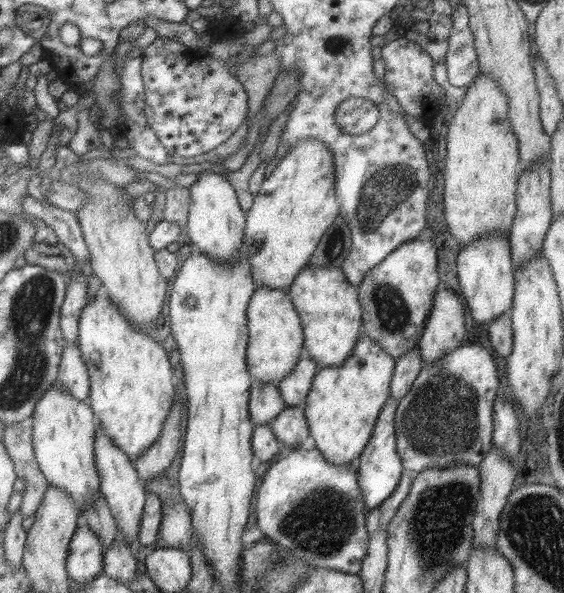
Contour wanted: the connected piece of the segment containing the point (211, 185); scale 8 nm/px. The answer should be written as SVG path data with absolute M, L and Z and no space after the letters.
M203 171L188 189L191 203L186 234L191 237L194 249L209 254L213 260L235 264L242 253L246 228L246 212L239 205L235 188L225 175Z

